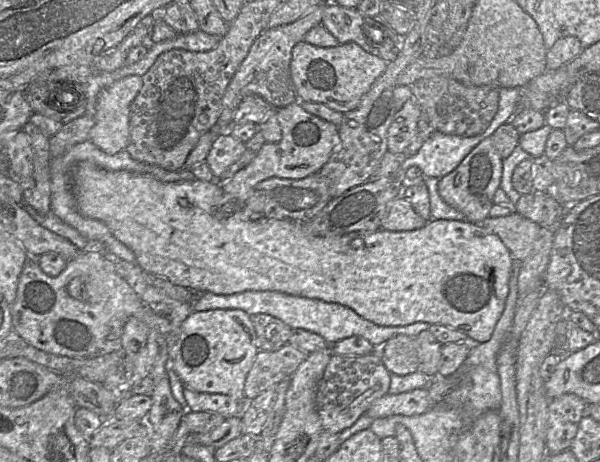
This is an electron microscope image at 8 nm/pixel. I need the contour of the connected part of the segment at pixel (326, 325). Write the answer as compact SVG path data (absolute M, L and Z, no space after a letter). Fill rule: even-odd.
M245 291L230 295L216 295L202 293L192 302L193 311L211 309L240 309L249 316L268 314L281 320L291 329L304 329L320 335L329 345L332 345L350 336L362 336L375 349L381 348L384 343L396 335L416 337L420 332L429 329L428 323L415 322L404 326L380 326L359 316L354 310L338 303L328 303L319 299L293 296L276 291Z

